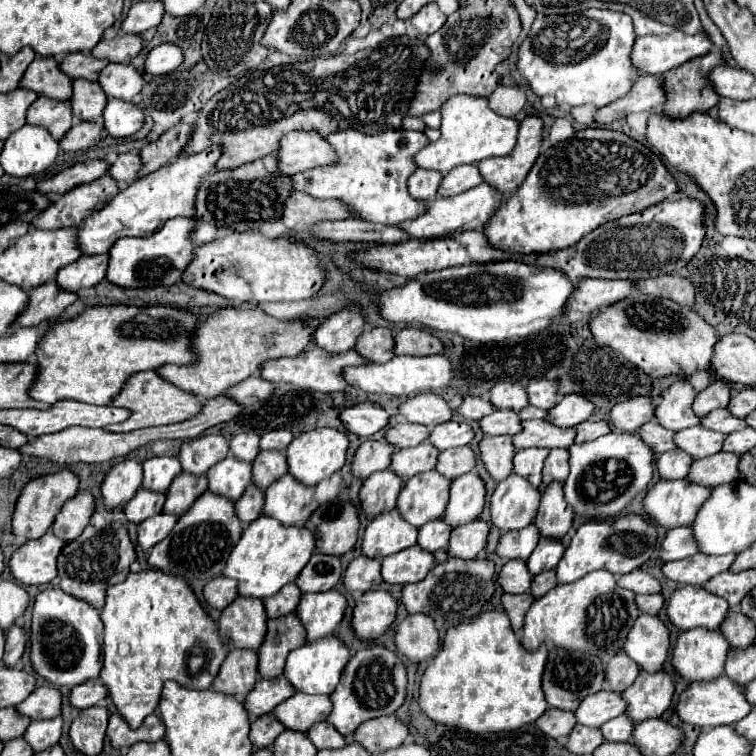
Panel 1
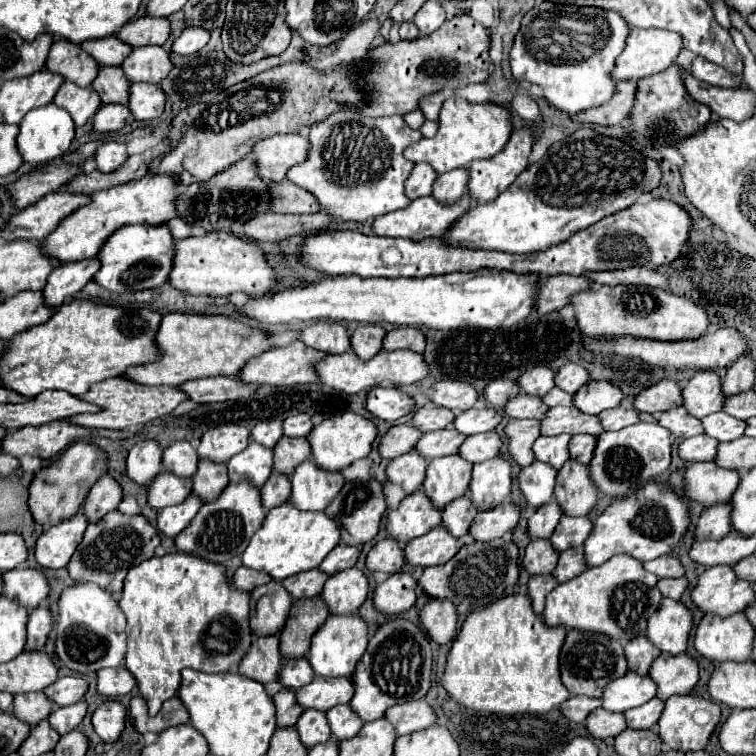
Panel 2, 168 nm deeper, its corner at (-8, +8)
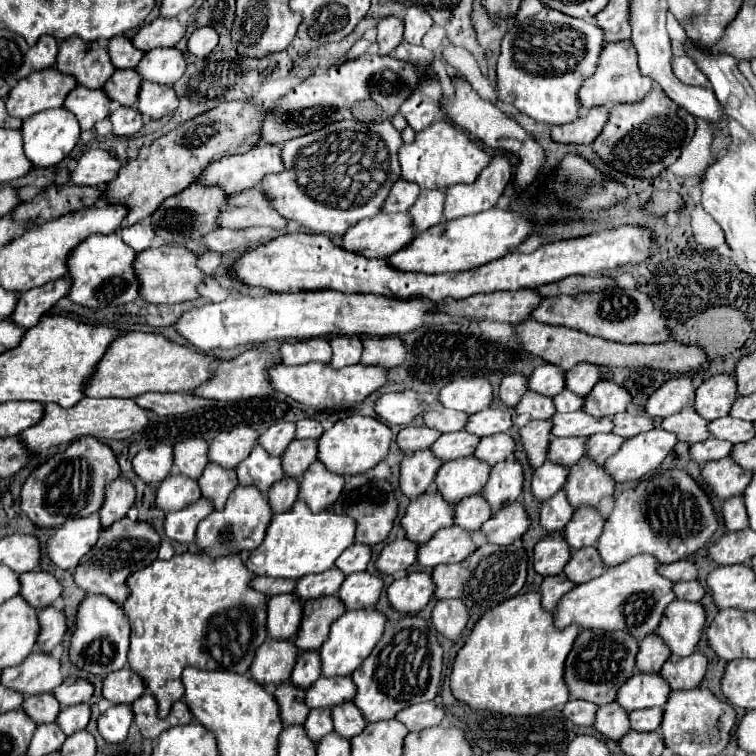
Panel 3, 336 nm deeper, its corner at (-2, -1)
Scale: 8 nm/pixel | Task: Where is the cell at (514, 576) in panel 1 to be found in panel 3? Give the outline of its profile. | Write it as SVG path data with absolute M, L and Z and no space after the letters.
M561 532L559 534L547 534L535 544L533 550L533 568L541 576L557 576L561 574L563 566L567 564L571 550L563 542Z

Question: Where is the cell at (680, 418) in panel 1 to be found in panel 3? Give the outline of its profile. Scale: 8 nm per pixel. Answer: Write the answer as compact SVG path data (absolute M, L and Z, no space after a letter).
M727 374L711 376L707 378L697 390L695 390L695 412L703 416L707 422L727 416L731 410L731 404L737 398L735 390L735 378Z

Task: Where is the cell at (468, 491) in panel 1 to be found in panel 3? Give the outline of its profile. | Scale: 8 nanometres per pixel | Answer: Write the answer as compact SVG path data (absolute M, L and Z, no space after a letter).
M497 462L483 486L483 498L497 510L517 502L523 488L523 468L519 462Z

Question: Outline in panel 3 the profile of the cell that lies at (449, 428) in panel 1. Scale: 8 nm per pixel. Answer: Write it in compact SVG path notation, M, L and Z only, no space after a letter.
M487 408L487 410L481 410L477 414L471 414L469 422L465 424L463 430L483 438L483 436L507 432L511 426L513 426L513 420L511 420L509 410L491 410L491 408Z

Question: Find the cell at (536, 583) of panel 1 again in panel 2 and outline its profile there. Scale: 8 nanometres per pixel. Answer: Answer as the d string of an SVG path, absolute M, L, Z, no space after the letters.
M573 547L559 555L559 563L557 563L553 575L559 583L565 583L565 581L581 575L585 569L587 569L587 565L585 565L585 557L583 557L583 547Z

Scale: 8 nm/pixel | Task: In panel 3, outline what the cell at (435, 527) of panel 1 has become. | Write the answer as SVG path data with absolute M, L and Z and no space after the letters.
M479 494L463 498L453 506L453 510L455 510L455 526L463 528L465 532L479 530L479 526L493 514Z

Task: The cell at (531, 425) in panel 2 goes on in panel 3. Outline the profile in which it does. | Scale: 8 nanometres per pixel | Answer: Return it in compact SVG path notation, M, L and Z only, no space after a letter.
M531 420L519 428L521 444L525 448L527 460L533 468L539 468L545 462L547 442L551 440L551 422L549 420Z

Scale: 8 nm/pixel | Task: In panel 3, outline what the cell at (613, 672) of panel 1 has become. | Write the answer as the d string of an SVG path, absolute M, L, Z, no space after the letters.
M651 634L641 640L635 666L645 674L655 674L659 672L659 666L663 666L663 662L669 656L671 652L667 652L667 646L663 646L663 640L657 634Z

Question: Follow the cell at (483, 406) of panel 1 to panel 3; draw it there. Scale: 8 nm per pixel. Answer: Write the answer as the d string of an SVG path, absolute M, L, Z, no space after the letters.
M509 374L503 378L501 386L499 386L499 398L505 406L515 406L521 396L527 392L527 378L521 374Z

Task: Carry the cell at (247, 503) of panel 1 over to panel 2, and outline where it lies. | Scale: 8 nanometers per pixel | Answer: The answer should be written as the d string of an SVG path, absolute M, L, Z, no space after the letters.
M271 473L271 477L267 479L267 483L261 487L261 499L263 499L263 507L269 511L277 505L283 505L289 501L289 493L291 493L291 485L289 485L289 477L285 477L283 473Z

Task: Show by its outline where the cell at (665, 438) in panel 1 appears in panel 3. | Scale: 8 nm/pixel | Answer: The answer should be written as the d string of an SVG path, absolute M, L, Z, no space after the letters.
M693 408L681 410L679 414L673 414L661 422L661 428L667 432L673 432L679 442L703 442L711 434L707 430L707 420L699 418L699 414Z

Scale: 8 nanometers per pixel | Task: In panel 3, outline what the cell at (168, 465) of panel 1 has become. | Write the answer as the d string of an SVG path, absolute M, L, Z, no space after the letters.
M191 438L173 446L173 468L175 472L197 480L207 466L207 442L203 438Z

